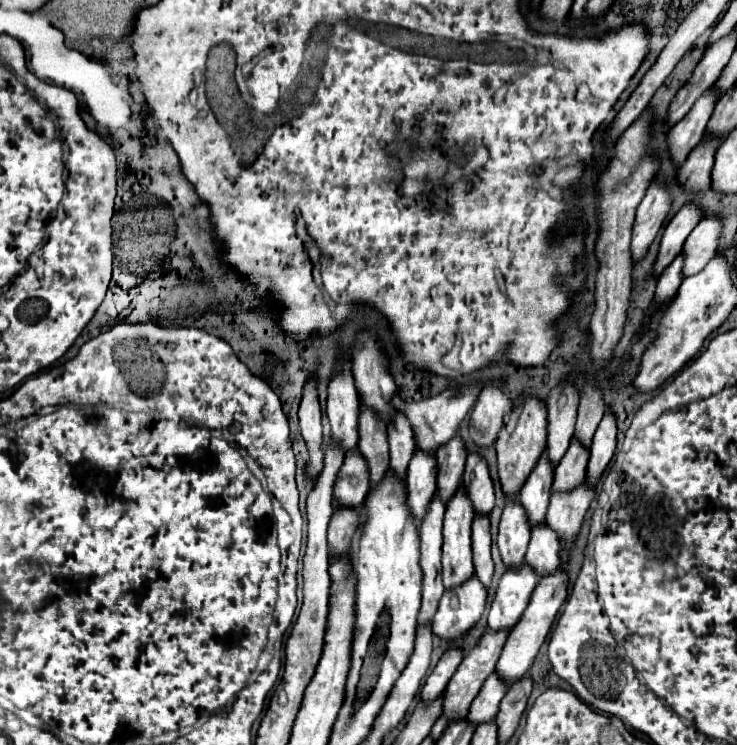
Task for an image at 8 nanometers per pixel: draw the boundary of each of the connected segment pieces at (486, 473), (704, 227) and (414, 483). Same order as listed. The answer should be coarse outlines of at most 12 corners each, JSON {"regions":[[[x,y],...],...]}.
{"regions":[[[468,452],[462,486],[476,514],[494,508],[488,464]],[[704,218],[684,242],[684,278],[714,256],[720,236],[716,218]],[[414,448],[408,506],[420,522],[436,490],[436,458]]]}

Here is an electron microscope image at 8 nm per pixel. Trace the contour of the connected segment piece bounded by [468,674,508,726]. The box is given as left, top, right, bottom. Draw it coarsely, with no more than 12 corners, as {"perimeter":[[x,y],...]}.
{"perimeter":[[490,674],[472,700],[468,720],[474,726],[498,714],[508,686]]}

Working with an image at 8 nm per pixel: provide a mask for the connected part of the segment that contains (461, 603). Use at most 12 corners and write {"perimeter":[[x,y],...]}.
{"perimeter":[[472,582],[446,590],[432,632],[462,636],[484,612],[486,590]]}

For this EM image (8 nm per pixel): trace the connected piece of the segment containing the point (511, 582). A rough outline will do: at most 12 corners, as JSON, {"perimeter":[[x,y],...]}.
{"perimeter":[[526,562],[508,568],[488,612],[488,628],[512,628],[538,576]]}

